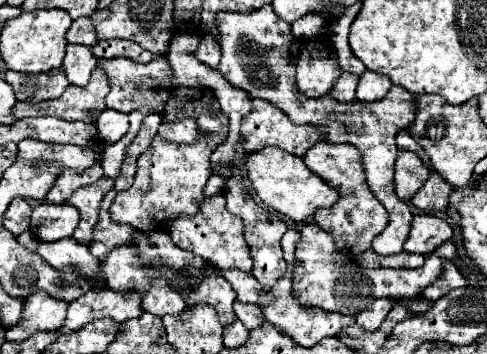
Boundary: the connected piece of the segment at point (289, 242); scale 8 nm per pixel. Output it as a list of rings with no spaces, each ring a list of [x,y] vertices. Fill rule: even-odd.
[[[289,229],[289,231],[285,233],[285,237],[283,237],[285,259],[287,259],[287,255],[295,255],[295,245],[297,245],[297,241],[299,241],[299,231],[295,231],[295,229]]]

